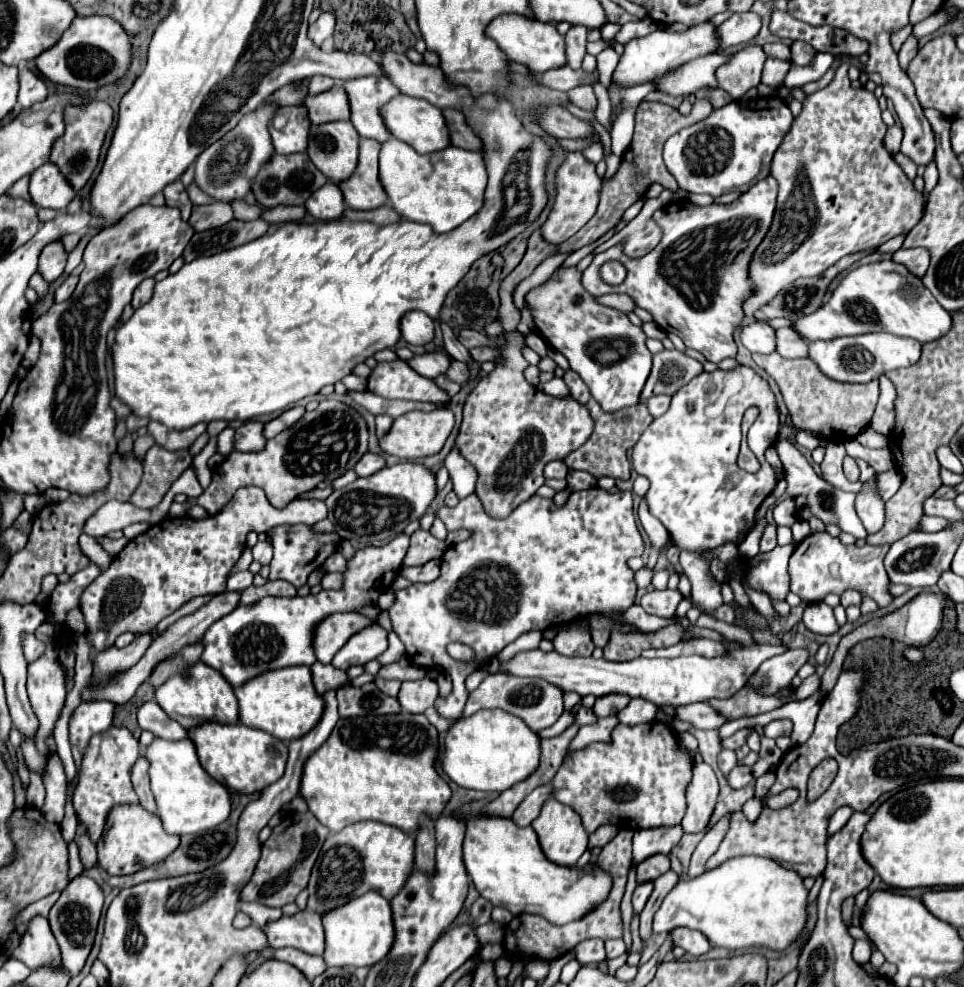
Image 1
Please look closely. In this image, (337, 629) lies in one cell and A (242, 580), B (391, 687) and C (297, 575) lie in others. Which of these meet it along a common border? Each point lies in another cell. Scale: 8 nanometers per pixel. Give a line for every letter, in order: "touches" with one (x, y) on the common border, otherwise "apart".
A: apart
B: apart
C: apart

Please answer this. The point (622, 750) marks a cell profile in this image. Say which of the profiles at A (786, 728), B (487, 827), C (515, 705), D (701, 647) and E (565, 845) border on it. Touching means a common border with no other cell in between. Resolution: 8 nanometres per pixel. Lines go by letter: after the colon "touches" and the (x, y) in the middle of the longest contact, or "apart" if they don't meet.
A: apart
B: touches (519, 825)
C: apart
D: apart
E: touches (566, 805)

